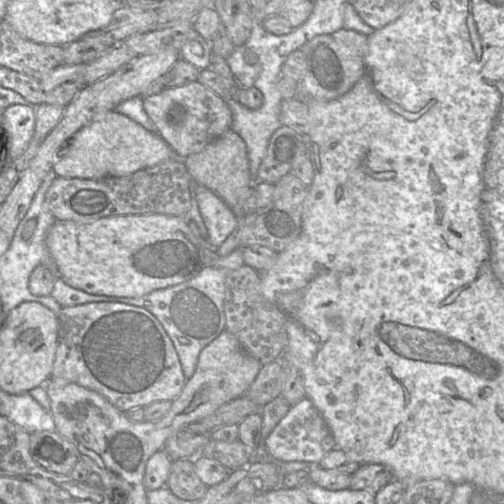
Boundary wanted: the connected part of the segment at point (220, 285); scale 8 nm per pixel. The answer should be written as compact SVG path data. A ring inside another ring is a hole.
M203 266L191 279L177 285L154 290L142 297L93 295L67 285L57 277L50 294L63 308L91 302L124 303L151 312L162 324L178 354L186 380L194 374L201 350L225 329L225 279L233 269Z

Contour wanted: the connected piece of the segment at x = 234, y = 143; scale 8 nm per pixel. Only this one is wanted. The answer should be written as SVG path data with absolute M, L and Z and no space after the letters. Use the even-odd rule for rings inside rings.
M228 129L198 152L187 156L185 166L197 184L218 195L237 219L246 215L247 187L252 186L247 147L244 140Z

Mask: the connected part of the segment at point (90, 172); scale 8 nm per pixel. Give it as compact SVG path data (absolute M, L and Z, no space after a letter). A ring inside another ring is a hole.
M108 111L81 128L59 151L53 171L65 178L97 179L109 176L124 177L166 160L181 161L166 141L126 115Z

